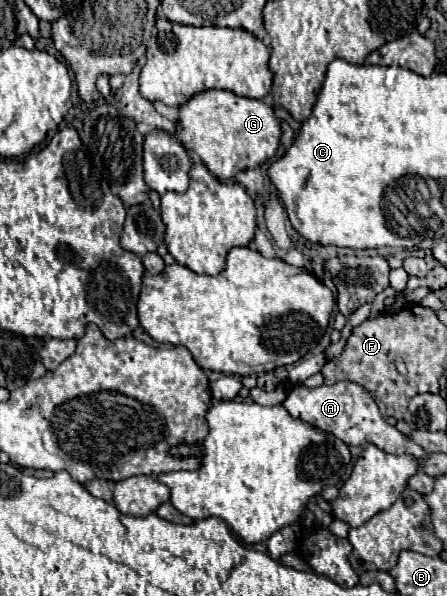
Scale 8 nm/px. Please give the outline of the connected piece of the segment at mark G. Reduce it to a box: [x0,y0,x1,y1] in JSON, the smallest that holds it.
[177,91,281,181]

